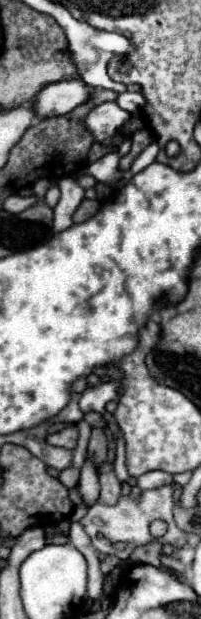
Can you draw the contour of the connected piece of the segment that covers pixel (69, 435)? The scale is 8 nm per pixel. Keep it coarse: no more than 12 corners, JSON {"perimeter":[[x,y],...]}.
{"perimeter":[[77,427],[49,435],[51,445],[73,449],[77,443]]}

